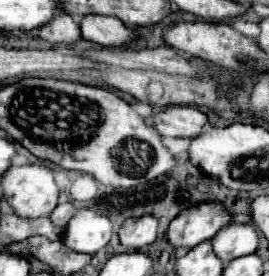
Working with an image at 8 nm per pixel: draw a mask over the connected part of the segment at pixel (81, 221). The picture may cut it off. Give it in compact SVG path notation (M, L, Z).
M79 209L77 215L71 219L71 223L65 229L63 241L67 241L67 247L79 253L95 253L103 249L113 235L113 223L105 213L99 213L95 209Z

